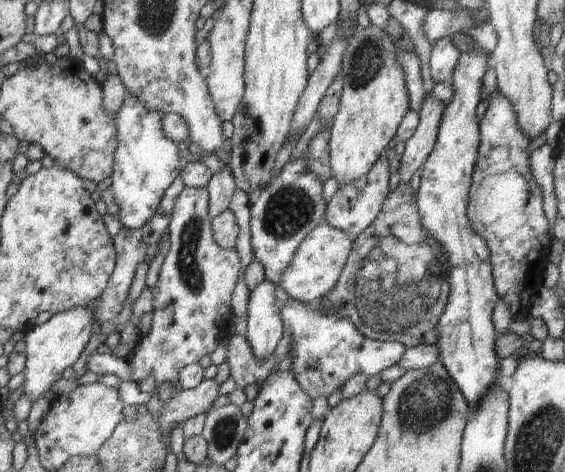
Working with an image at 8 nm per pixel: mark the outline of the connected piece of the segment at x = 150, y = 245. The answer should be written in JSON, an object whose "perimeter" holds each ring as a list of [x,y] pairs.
{"perimeter":[[[180,173],[175,178],[175,181],[173,181],[173,183],[171,183],[165,190],[165,193],[161,198],[161,203],[159,204],[155,215],[151,217],[149,222],[143,225],[142,228],[129,229],[123,227],[112,239],[114,241],[114,250],[116,253],[116,264],[110,275],[109,281],[107,282],[107,287],[91,305],[97,328],[100,327],[102,321],[103,323],[107,323],[107,321],[113,321],[113,319],[118,319],[121,316],[120,311],[123,309],[125,299],[127,299],[129,288],[133,281],[133,275],[135,275],[135,270],[139,263],[143,263],[145,259],[148,261],[148,265],[150,264],[151,259],[157,251],[157,243],[161,238],[162,233],[168,228],[175,200],[181,191],[183,191],[184,187],[185,185]]]}

